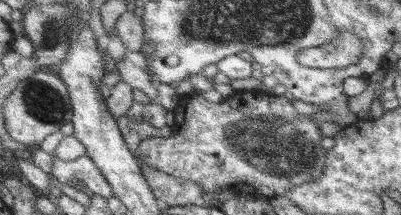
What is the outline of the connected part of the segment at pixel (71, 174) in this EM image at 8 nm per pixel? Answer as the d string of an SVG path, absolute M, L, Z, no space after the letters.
M88 154L73 161L56 157L52 174L59 182L83 184L84 187L90 188L95 195L105 198L116 196L111 183Z

